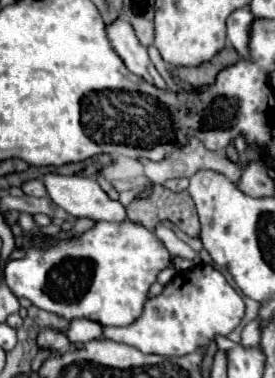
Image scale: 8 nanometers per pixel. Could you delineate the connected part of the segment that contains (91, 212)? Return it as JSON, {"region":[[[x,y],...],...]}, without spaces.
{"region":[[[47,173],[43,177],[43,183],[53,203],[63,207],[73,217],[87,217],[95,223],[99,221],[121,223],[127,219],[125,207],[119,201],[111,199],[95,179]]]}

